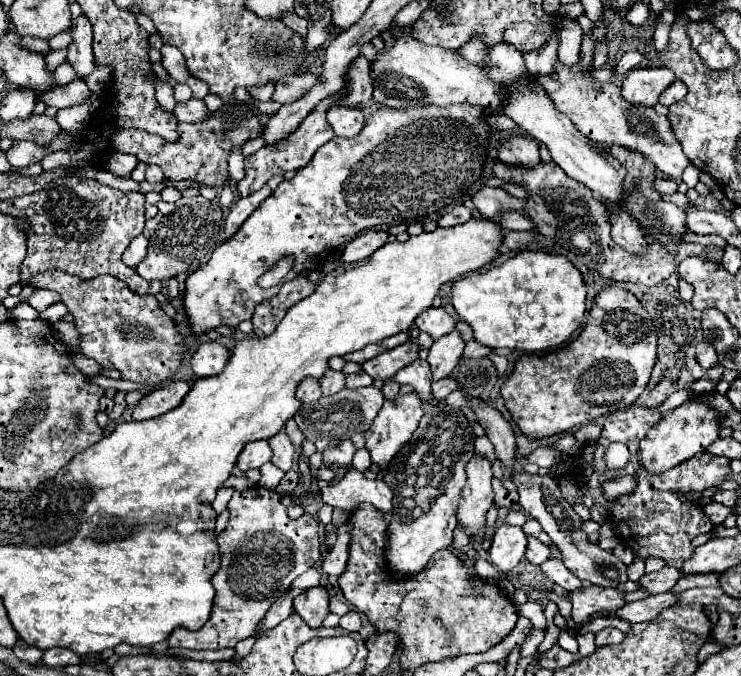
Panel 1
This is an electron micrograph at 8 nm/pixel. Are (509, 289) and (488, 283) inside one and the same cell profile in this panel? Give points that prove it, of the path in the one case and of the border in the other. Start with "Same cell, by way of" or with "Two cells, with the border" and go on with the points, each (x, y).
Same cell, by way of (502, 281)

